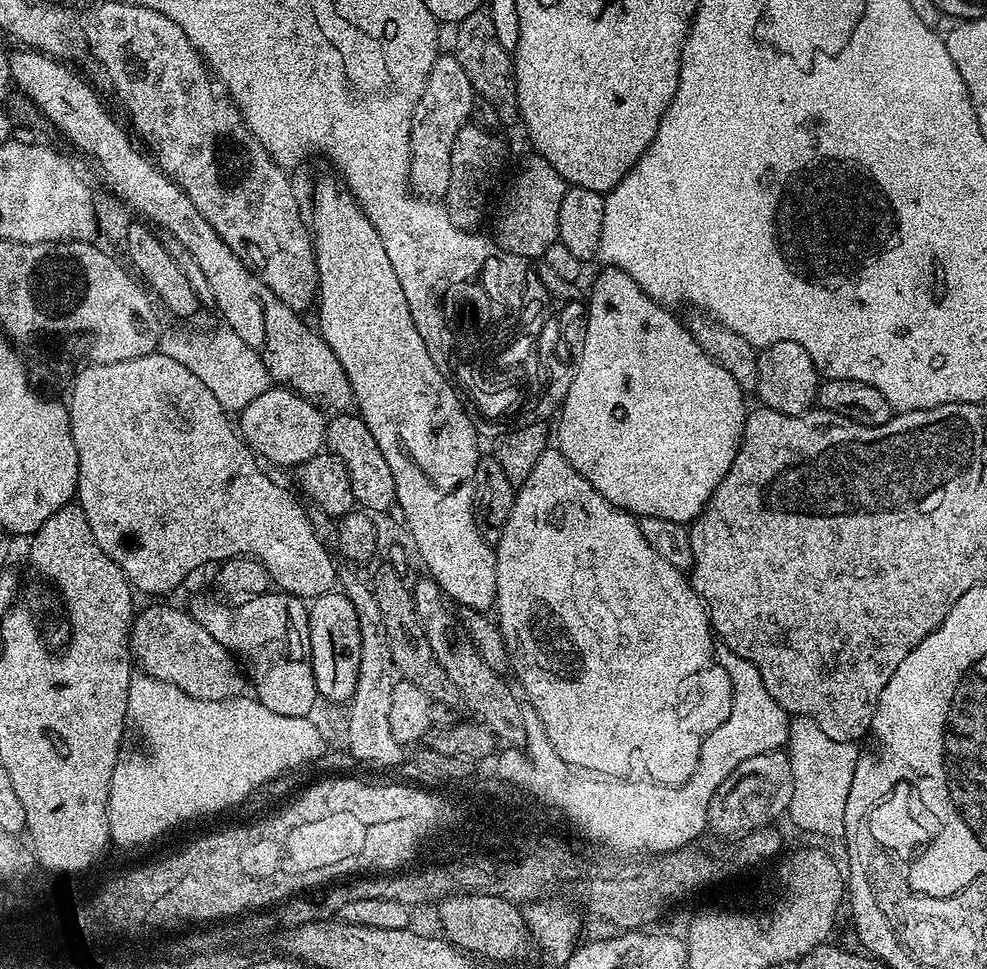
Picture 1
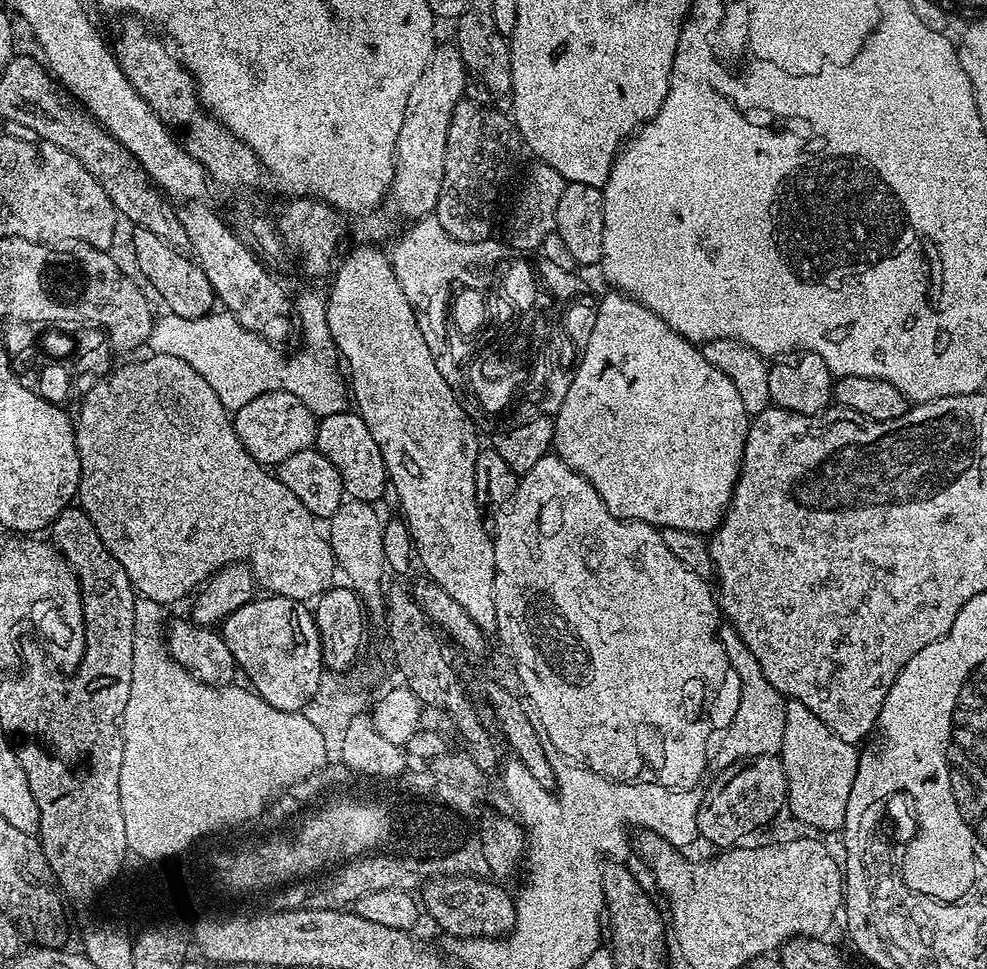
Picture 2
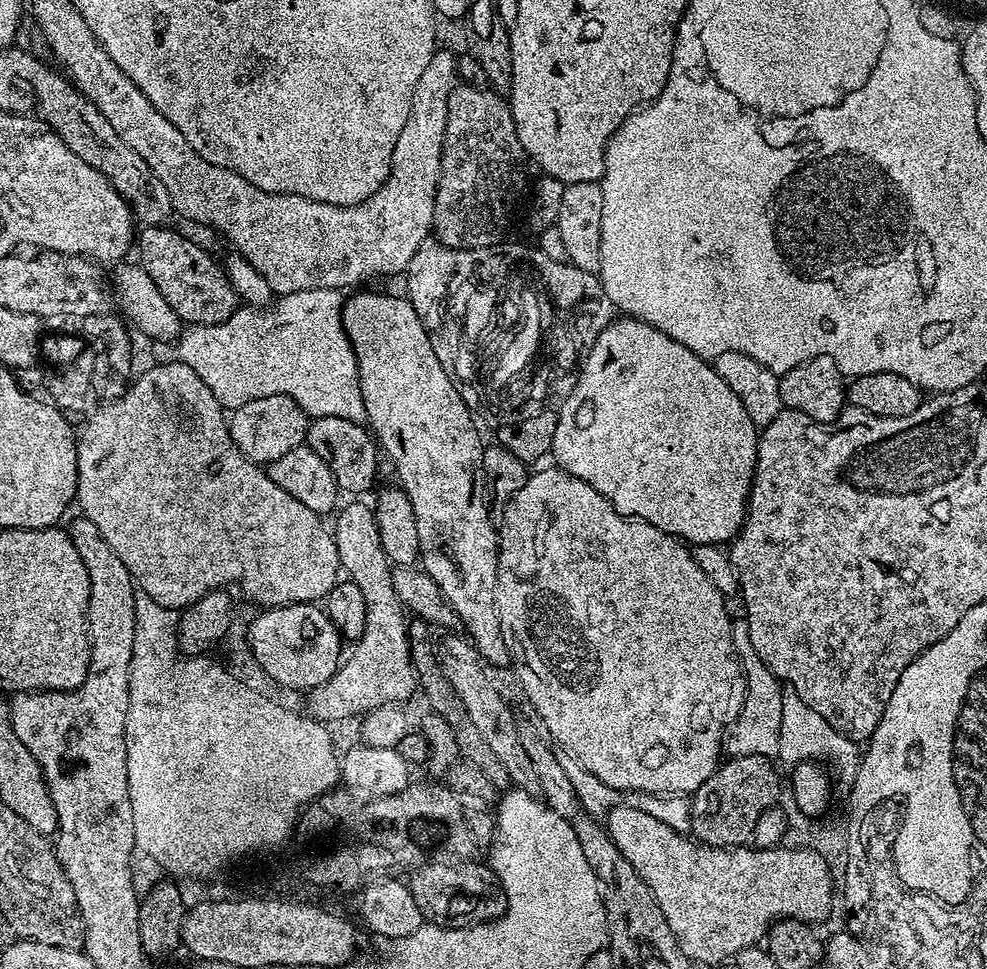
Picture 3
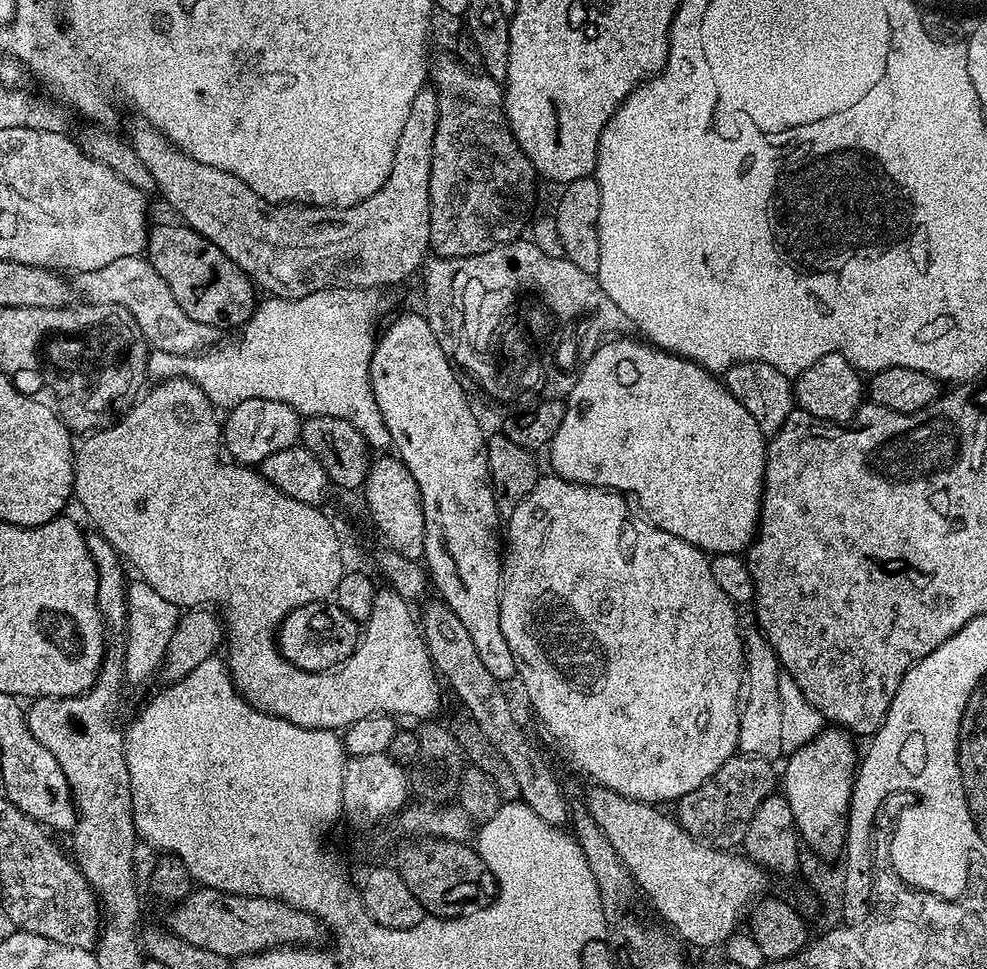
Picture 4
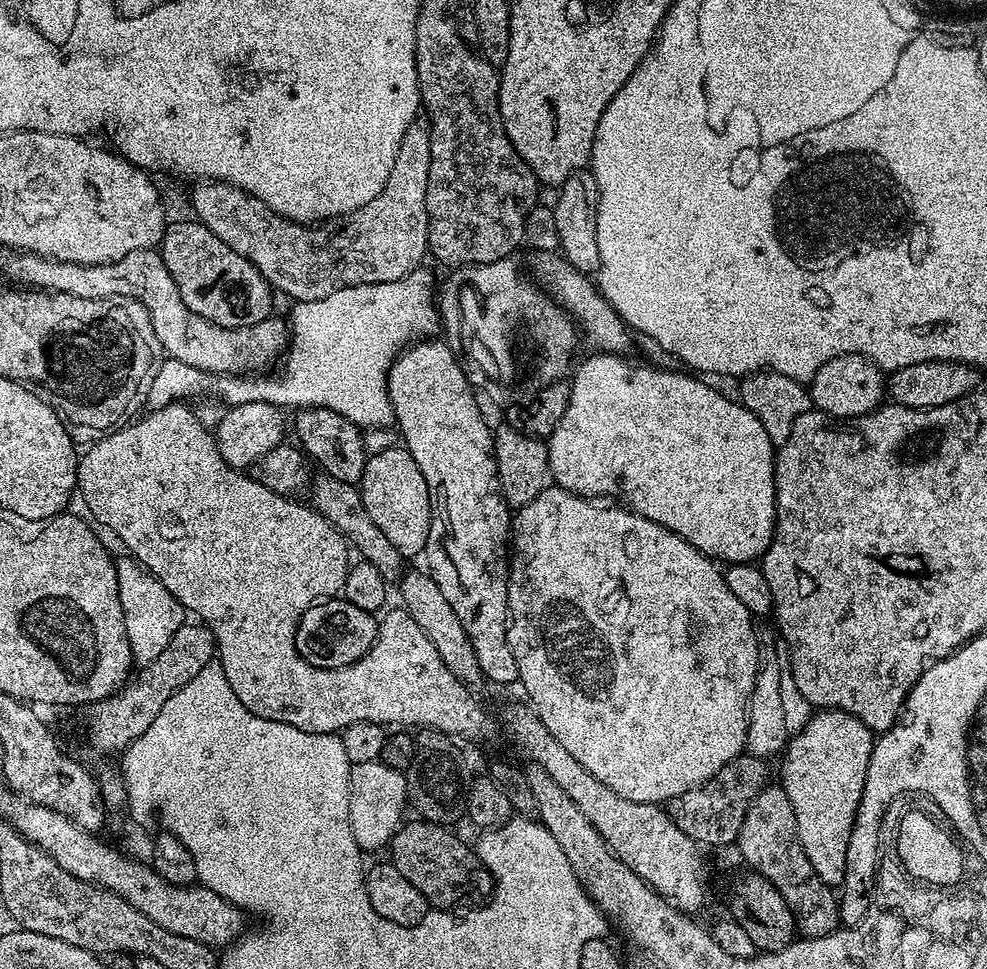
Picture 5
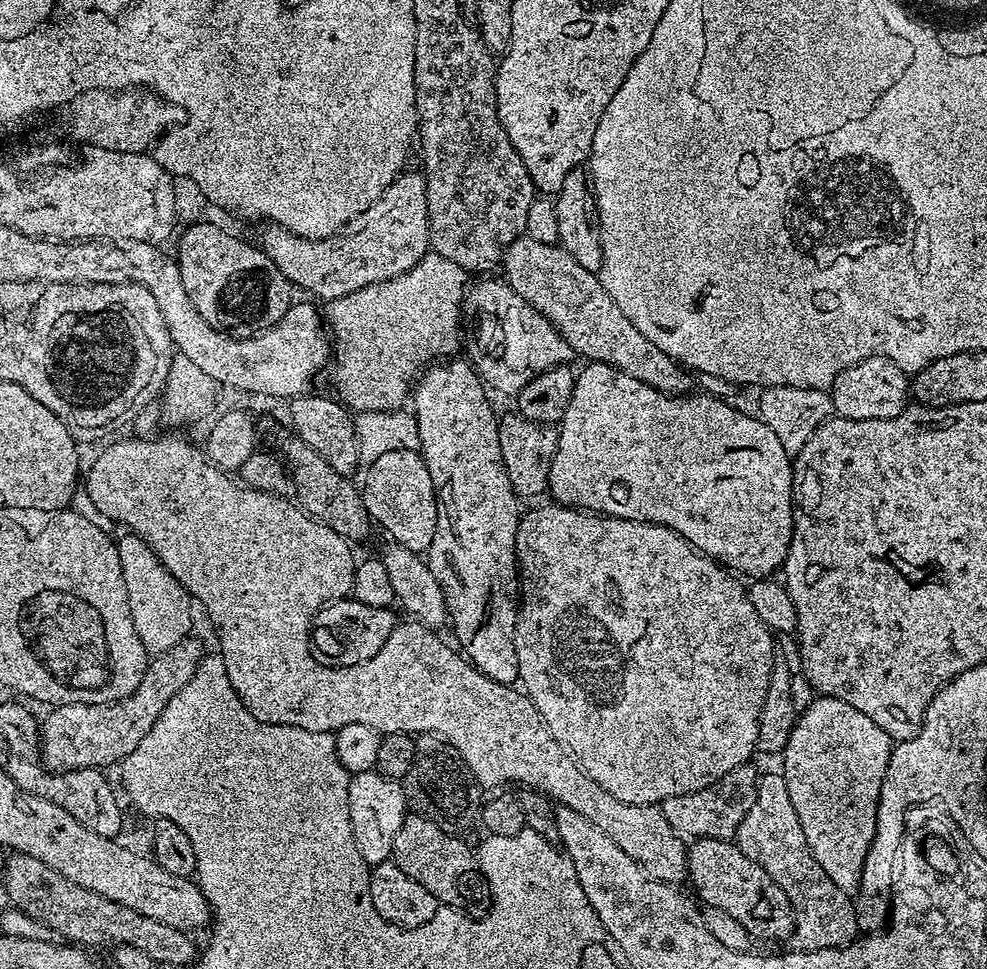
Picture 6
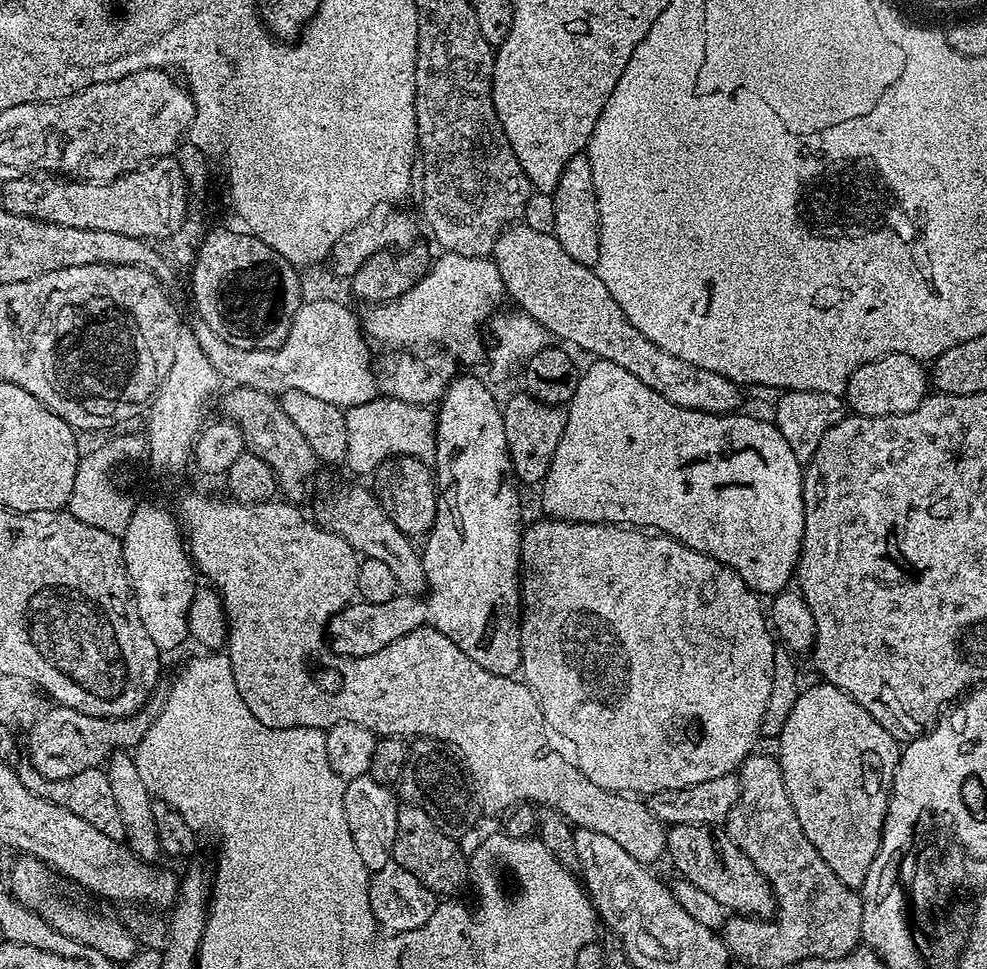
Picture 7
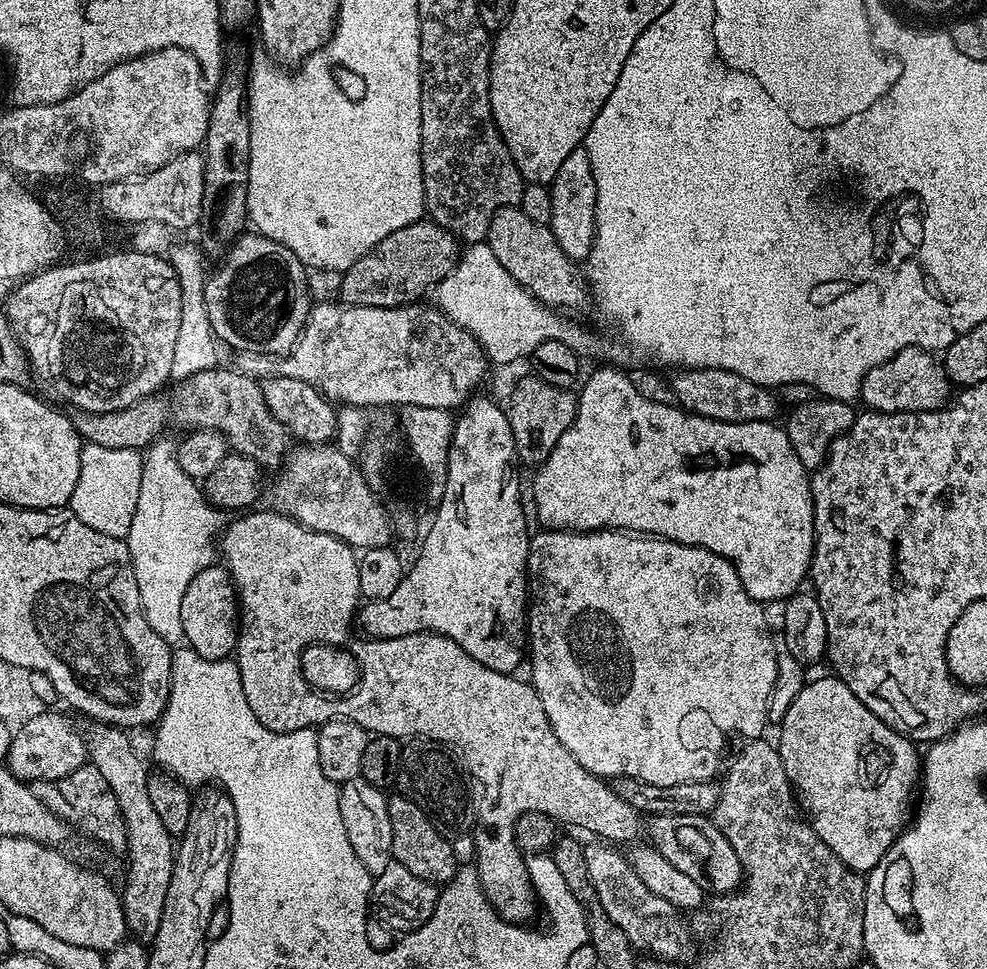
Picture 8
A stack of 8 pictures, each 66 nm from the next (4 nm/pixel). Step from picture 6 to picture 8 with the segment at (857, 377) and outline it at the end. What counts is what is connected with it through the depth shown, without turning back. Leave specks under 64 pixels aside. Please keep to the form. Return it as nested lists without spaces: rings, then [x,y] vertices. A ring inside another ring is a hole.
[[[903,348],[901,352],[894,354],[894,358],[874,366],[874,370],[870,370],[862,378],[859,399],[864,400],[863,407],[874,412],[933,412],[935,408],[943,408],[950,400],[950,381],[944,373],[943,363],[932,356],[935,355],[923,348]]]

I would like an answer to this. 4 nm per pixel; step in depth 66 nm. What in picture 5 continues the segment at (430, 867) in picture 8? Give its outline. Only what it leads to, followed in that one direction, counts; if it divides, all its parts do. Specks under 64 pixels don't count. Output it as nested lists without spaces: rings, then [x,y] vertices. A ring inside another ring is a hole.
[[[419,818],[410,820],[396,829],[390,845],[390,862],[400,871],[402,878],[406,878],[410,886],[415,886],[433,909],[464,910],[460,908],[467,904],[483,905],[493,893],[493,880],[477,853],[471,847],[468,849],[443,824],[432,824]]]

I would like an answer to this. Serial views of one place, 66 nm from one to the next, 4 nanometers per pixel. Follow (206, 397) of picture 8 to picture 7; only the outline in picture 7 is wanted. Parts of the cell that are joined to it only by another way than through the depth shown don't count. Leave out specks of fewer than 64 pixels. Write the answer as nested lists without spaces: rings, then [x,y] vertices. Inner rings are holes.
[[[232,386],[227,390],[228,393],[227,391],[223,393],[223,396],[225,395],[223,415],[242,430],[245,449],[258,454],[262,462],[272,467],[279,491],[285,492],[283,495],[289,501],[301,502],[300,500],[306,499],[316,484],[316,467],[318,467],[316,452],[310,446],[310,442],[302,438],[298,426],[290,422],[286,410],[282,410],[279,399],[273,393],[253,388]]]

